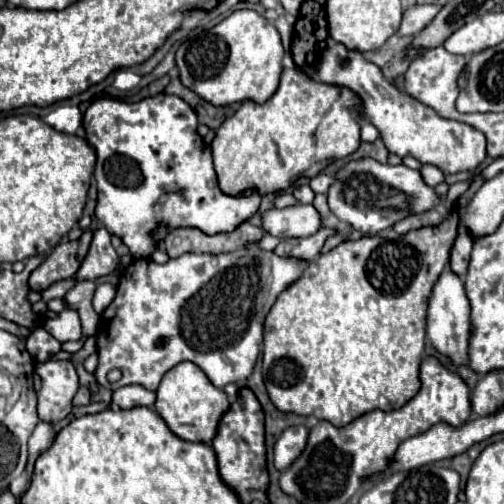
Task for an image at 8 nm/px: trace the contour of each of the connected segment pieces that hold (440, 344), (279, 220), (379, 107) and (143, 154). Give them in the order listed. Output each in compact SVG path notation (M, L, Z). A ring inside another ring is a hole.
M445 269L439 281L433 287L433 295L429 299L427 311L427 337L435 351L447 355L453 365L467 365L469 363L469 341L471 341L471 317L469 317L469 301L465 295L463 279L457 277L451 269Z
M295 205L287 209L271 209L263 215L263 229L279 239L309 237L323 227L323 219L313 205Z
M327 39L325 55L321 55L321 63L317 63L313 77L319 83L351 89L361 99L359 117L379 129L389 153L395 153L399 157L411 155L421 163L431 163L439 167L445 175L459 171L475 171L487 157L485 135L479 129L467 123L441 117L437 111L419 103L405 91L397 89L391 81L387 81L381 69L365 61L359 51L349 51L333 39Z
M157 95L143 99L139 103L123 103L117 99L97 99L89 105L83 115L83 127L87 131L87 141L97 153L95 179L99 189L95 215L107 227L109 233L119 235L123 243L135 257L149 257L153 253L153 237L149 235L159 223L169 227L189 225L205 231L207 235L231 233L241 223L251 219L261 203L257 191L249 191L243 197L229 197L217 187L217 177L211 161L209 147L201 147L201 137L197 135L197 115L195 111L175 95ZM161 195L167 195L167 203L159 203Z

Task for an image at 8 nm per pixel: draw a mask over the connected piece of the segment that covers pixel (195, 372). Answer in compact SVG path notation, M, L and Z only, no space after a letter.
M185 361L175 365L171 371L165 373L159 389L157 389L157 403L155 411L163 417L167 427L183 441L193 443L211 443L217 435L219 421L229 411L231 403L223 389L217 389L207 375L193 363Z

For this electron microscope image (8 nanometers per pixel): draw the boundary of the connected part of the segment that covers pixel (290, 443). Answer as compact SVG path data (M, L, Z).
M297 425L297 427L285 429L275 443L275 467L279 471L287 469L293 463L293 459L301 455L301 451L305 449L305 443L307 443L307 427Z

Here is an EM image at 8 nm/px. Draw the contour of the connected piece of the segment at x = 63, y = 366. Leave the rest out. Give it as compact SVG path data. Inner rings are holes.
M49 359L37 363L37 375L43 381L39 393L39 419L57 423L71 413L71 399L79 389L79 377L69 359Z

